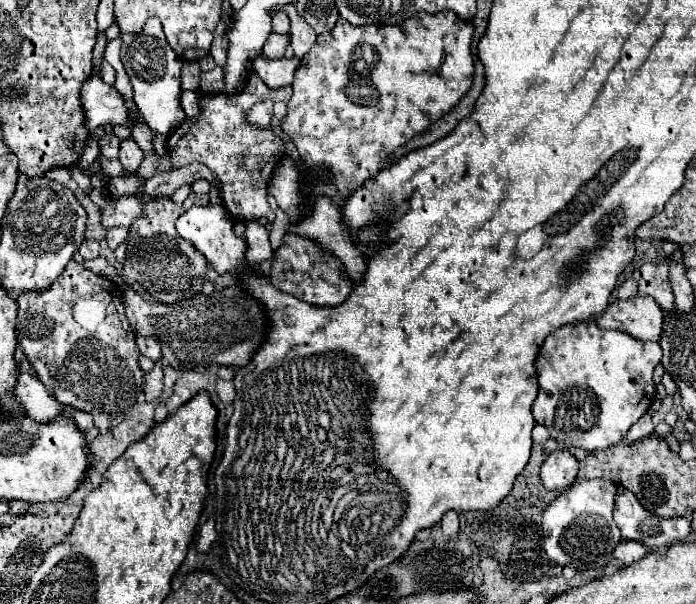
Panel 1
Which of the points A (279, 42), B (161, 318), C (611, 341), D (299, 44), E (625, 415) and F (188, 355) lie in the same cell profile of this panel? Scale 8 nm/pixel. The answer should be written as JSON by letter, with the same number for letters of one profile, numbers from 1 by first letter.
{"A":1,"B":2,"C":3,"D":4,"E":3,"F":2}

